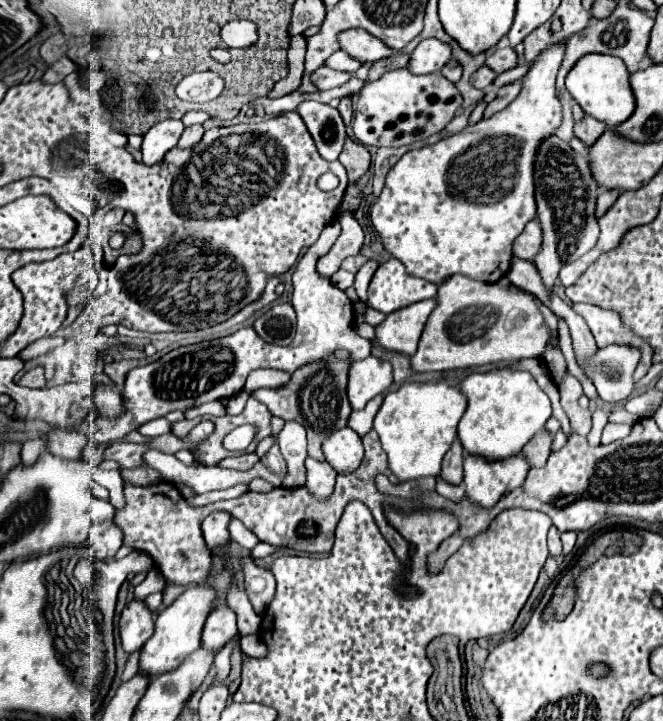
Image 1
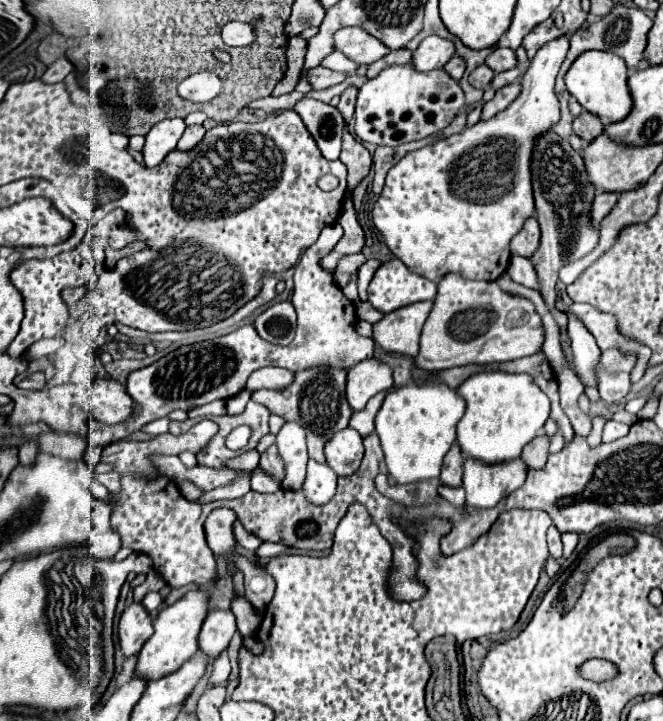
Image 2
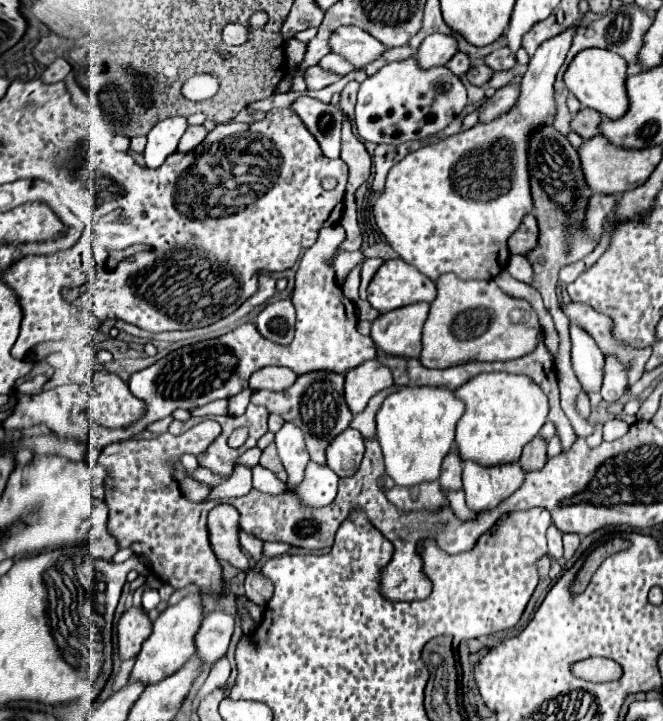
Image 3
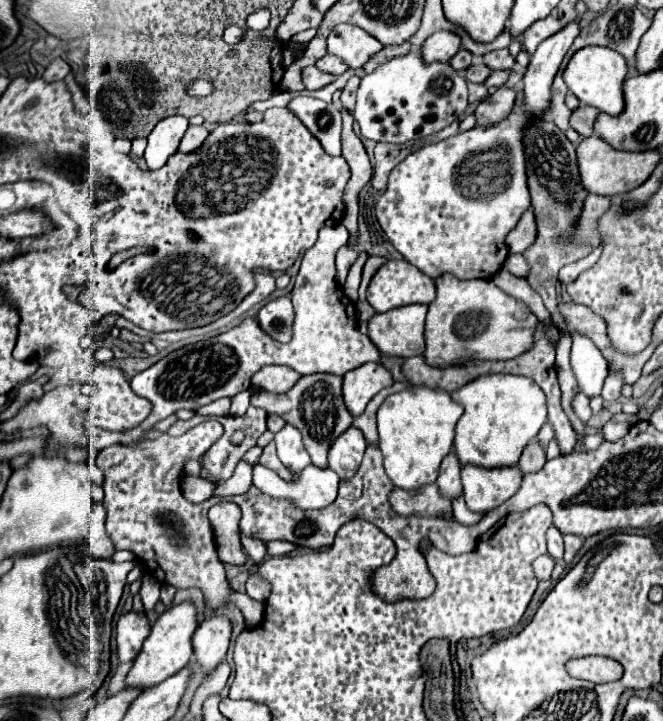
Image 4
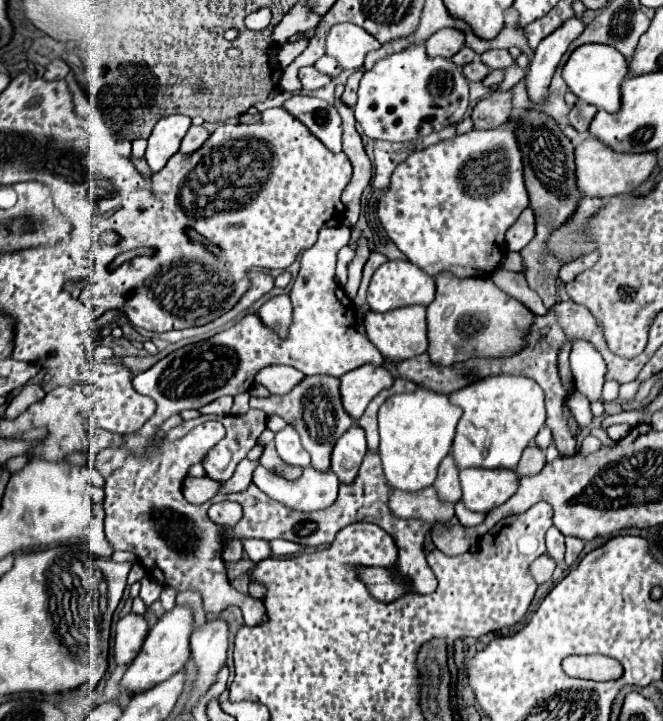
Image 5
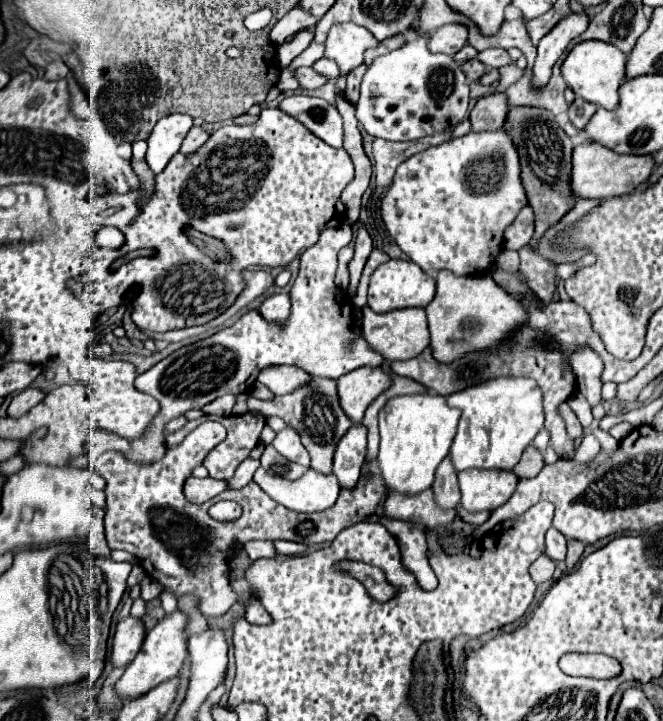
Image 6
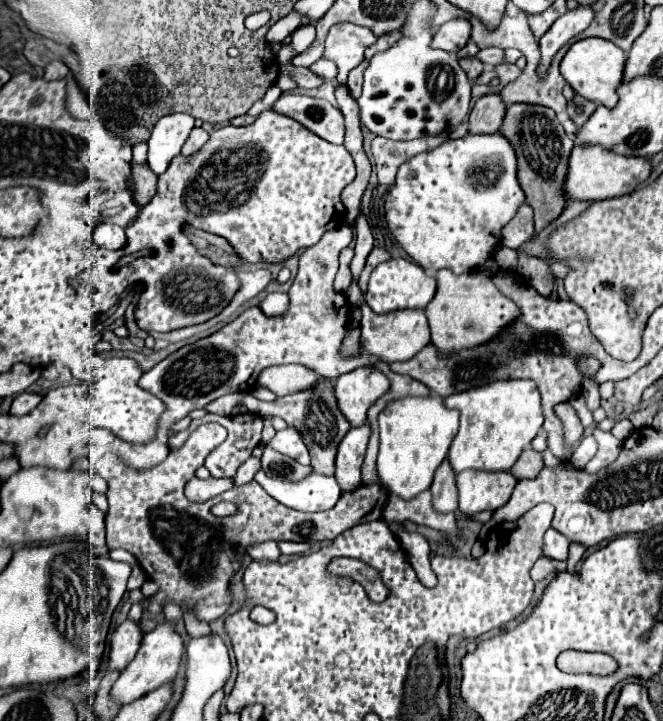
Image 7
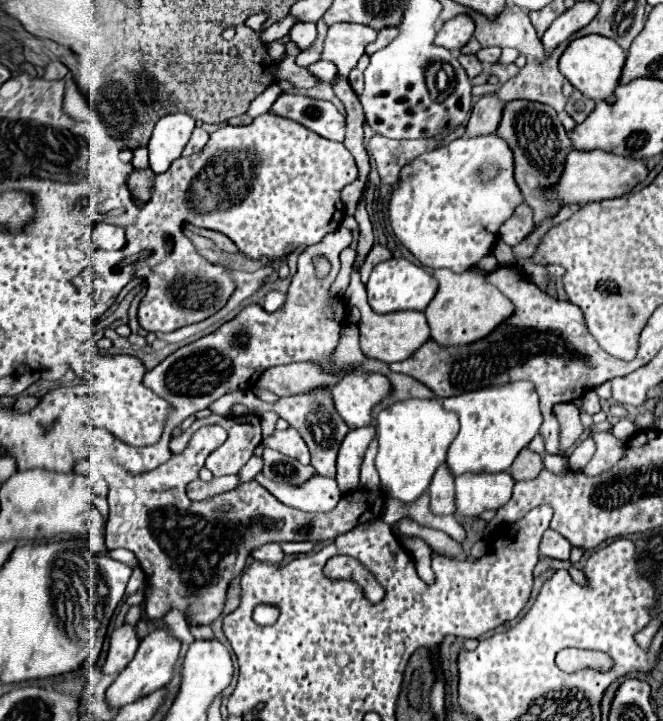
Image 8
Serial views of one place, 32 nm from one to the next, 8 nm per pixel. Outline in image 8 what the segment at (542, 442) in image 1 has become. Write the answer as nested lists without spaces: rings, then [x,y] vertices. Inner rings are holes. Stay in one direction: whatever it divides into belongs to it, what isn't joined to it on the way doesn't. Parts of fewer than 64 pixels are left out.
[[[524,448],[524,452],[520,452],[520,456],[516,456],[516,464],[512,464],[512,468],[508,470],[510,476],[520,482],[520,480],[532,480],[542,472],[542,456]]]

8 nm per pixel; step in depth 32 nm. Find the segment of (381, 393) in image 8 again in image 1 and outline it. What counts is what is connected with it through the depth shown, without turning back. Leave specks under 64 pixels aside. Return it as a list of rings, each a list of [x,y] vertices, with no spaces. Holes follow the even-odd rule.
[[[368,356],[350,364],[348,400],[354,410],[362,410],[370,398],[388,390],[392,384],[392,366],[384,360]]]

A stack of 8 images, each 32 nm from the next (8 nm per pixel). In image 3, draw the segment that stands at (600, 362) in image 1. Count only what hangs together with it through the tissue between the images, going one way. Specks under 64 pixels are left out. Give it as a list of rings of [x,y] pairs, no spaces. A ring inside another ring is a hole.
[[[606,356],[606,366],[604,366],[604,384],[602,384],[602,398],[606,402],[616,402],[624,396],[628,388],[626,382],[626,368],[612,356]]]

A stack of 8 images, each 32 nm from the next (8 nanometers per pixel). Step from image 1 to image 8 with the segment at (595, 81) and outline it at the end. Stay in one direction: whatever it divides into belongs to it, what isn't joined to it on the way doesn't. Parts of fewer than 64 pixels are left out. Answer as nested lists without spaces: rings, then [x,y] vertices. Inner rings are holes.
[[[586,34],[568,44],[564,54],[560,56],[560,72],[584,96],[592,100],[610,100],[614,88],[618,86],[624,60],[626,52],[616,42],[612,42],[612,38],[600,34]]]

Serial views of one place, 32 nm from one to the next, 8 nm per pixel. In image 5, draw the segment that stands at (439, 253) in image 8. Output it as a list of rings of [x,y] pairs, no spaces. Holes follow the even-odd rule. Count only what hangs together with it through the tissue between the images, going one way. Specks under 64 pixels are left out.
[[[506,122],[494,130],[472,130],[462,136],[454,136],[408,156],[404,164],[398,164],[388,192],[382,196],[378,216],[394,244],[420,270],[430,276],[448,270],[458,278],[468,278],[488,276],[498,266],[506,252],[504,234],[528,204],[514,124]]]

